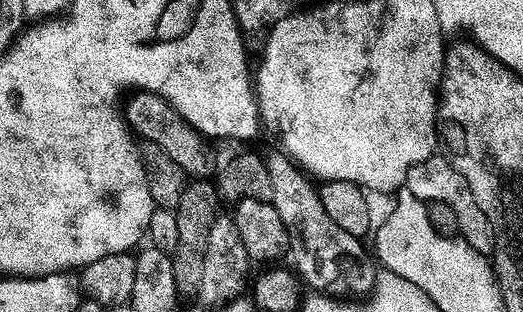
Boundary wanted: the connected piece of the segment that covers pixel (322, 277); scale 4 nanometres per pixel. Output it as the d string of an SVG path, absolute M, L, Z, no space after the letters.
M279 152L274 158L270 157L268 164L271 172L271 201L275 212L279 212L279 220L283 220L289 233L289 250L297 265L296 273L302 279L305 277L307 281L314 282L317 288L329 288L325 286L333 286L340 278L355 273L357 258L365 254L361 247L362 239L344 231L331 220L320 202L318 187L284 153Z

